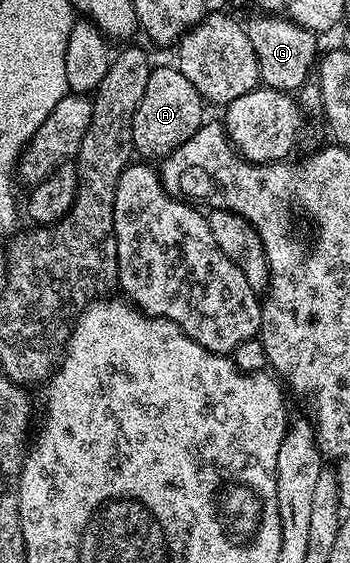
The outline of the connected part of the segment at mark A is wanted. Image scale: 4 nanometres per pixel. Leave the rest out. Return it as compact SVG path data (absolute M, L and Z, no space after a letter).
M172 64L150 68L147 91L143 91L143 99L139 99L133 120L134 150L145 156L142 158L160 159L175 151L175 147L187 143L203 124L201 105L203 98L199 91L195 91L195 87Z

